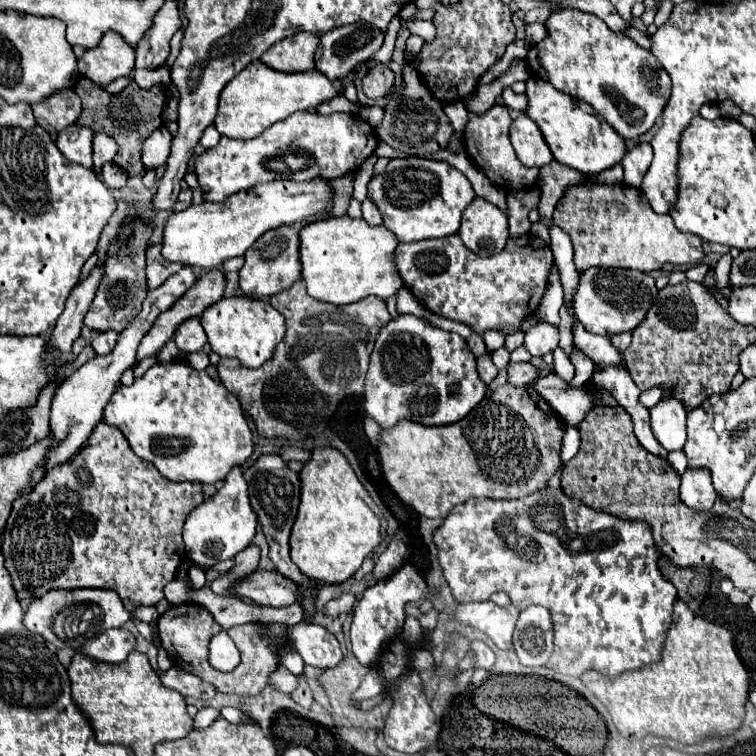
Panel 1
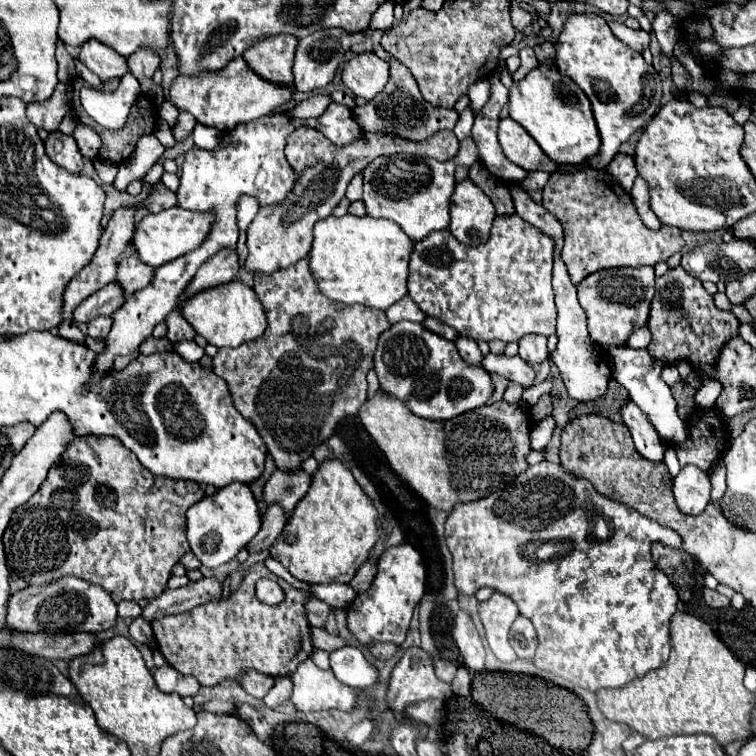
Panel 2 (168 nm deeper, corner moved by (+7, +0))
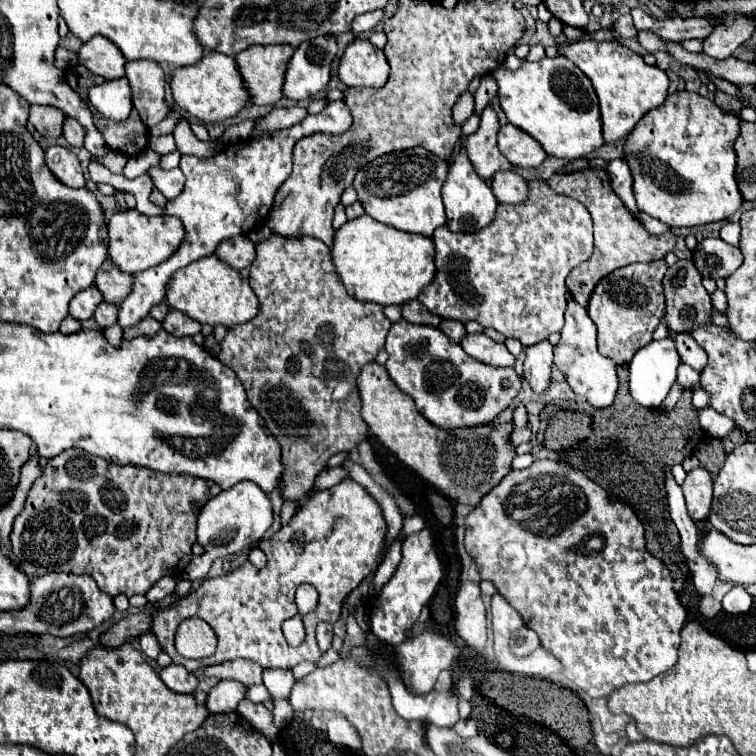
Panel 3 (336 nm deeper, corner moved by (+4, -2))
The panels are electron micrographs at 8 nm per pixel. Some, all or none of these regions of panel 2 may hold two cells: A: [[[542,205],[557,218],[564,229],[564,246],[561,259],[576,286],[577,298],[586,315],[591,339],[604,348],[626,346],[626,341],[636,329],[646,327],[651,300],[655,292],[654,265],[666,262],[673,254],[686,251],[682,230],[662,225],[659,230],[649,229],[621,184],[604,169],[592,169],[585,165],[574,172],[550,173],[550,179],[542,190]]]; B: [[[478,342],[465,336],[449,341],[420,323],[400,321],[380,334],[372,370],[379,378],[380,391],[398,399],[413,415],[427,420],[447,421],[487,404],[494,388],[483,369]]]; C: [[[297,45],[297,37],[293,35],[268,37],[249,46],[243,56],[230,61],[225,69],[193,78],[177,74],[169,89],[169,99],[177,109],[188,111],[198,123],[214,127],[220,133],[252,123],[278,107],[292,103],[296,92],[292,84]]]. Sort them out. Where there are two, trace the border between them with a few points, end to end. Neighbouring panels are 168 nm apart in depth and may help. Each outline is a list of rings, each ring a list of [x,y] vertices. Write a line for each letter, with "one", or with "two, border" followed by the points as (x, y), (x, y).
A: two, border (653, 266), (621, 266), (596, 270), (587, 274), (576, 286)
B: two, border (454, 341), (458, 354), (466, 362), (481, 366)
C: two, border (242, 56), (260, 76), (280, 84), (291, 84)

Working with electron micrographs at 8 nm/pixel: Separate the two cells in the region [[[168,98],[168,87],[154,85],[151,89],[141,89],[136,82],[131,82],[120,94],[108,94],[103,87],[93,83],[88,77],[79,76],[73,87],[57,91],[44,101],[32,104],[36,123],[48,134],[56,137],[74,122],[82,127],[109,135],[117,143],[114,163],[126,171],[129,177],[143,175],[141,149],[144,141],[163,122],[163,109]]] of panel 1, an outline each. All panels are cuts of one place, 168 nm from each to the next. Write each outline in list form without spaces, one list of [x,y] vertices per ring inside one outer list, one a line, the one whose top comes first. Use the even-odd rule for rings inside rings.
[[[79,76],[73,86],[80,97],[82,112],[76,124],[109,135],[117,143],[117,153],[114,163],[126,171],[129,177],[143,175],[144,167],[141,163],[141,149],[144,141],[163,122],[163,109],[168,98],[168,87],[154,85],[151,89],[141,89],[136,82],[131,82],[120,94],[108,94],[103,87],[93,83],[88,77]]]
[[[73,87],[57,91],[51,97],[31,106],[36,123],[52,137],[56,137],[66,127],[73,125],[82,112],[80,97]]]

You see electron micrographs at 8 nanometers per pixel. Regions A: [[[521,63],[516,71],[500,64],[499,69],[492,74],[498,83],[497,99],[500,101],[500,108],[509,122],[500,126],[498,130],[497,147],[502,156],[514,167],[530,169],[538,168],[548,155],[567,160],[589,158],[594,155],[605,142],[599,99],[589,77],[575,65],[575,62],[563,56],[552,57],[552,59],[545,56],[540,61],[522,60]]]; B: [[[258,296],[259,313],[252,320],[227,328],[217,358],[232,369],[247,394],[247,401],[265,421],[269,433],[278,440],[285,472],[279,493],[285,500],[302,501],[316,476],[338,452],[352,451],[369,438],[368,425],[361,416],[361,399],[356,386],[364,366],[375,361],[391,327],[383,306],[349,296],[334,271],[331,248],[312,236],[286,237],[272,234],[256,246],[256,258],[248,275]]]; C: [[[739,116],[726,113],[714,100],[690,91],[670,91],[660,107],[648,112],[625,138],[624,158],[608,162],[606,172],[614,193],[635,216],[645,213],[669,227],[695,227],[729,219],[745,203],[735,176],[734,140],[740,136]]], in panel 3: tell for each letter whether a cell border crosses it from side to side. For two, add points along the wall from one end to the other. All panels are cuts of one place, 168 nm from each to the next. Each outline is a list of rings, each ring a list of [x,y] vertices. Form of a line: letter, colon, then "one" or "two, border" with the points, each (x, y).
A: two, border (509, 123), (527, 132), (547, 155)
B: one
C: two, border (623, 158), (632, 178), (633, 196), (639, 211)

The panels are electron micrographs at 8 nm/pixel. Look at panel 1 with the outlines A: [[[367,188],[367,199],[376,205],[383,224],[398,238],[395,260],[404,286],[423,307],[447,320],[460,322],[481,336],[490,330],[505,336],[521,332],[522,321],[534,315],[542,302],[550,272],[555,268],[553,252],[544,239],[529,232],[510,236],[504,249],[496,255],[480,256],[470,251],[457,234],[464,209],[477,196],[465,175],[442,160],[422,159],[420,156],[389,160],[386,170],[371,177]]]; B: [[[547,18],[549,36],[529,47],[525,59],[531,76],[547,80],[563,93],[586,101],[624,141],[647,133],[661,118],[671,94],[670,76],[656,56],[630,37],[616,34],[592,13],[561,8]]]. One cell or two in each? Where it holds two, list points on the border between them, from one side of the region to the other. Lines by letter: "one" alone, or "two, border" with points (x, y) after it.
A: two, border (456, 234), (427, 238), (399, 243)
B: one

